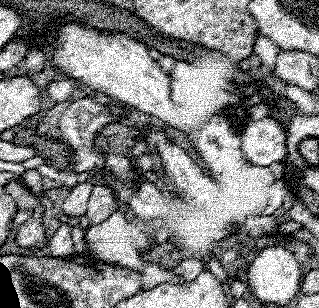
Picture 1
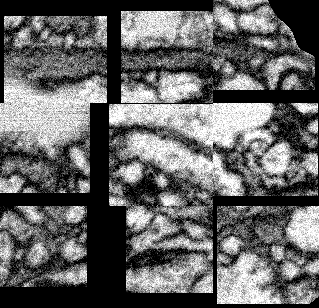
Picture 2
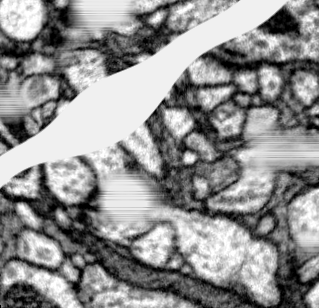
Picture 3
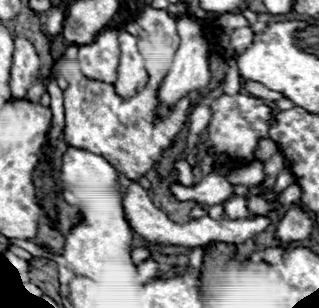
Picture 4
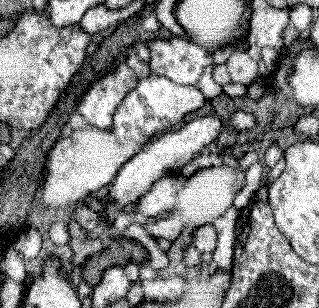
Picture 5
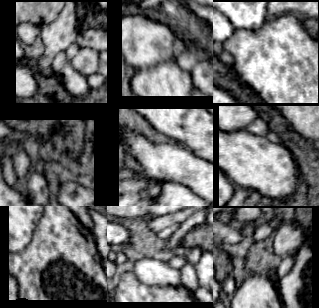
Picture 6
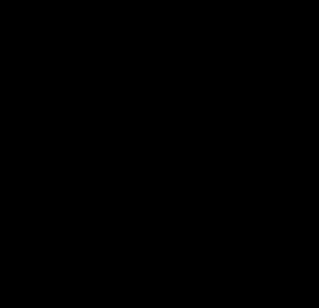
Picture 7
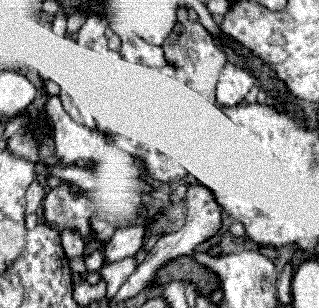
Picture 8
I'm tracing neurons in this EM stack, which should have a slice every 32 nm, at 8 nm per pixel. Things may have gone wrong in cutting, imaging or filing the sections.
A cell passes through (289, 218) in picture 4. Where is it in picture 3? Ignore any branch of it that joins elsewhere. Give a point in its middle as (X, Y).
(307, 87)

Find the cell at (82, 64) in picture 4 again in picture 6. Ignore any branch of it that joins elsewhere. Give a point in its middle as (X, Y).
(138, 39)

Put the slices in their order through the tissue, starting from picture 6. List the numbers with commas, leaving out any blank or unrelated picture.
6, 5, 2, 1, 3, 8, 4

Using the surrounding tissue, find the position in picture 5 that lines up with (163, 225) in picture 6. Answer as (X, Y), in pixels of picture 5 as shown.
(163, 234)

